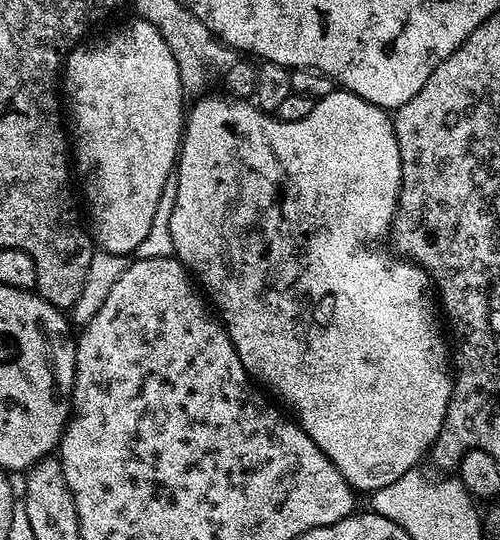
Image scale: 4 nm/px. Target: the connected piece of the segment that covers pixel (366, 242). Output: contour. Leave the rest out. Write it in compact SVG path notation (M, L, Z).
M138 17L132 20L132 23L109 32L103 43L96 47L84 46L68 54L61 67L61 95L65 100L66 118L67 115L71 118L69 139L73 144L73 167L77 172L78 186L79 183L83 186L81 199L82 202L83 199L87 202L85 215L89 220L89 234L94 246L126 257L138 252L141 241L149 237L153 213L157 213L157 201L161 201L161 189L165 189L165 177L174 173L177 177L177 201L173 201L173 217L169 217L174 258L194 276L209 299L211 294L210 302L226 327L227 336L235 346L243 368L252 380L258 381L264 388L272 387L283 398L282 406L290 412L294 422L305 433L309 433L317 449L321 449L321 453L329 457L341 477L345 477L347 484L356 492L373 493L385 485L393 485L397 477L405 477L405 473L420 466L422 459L424 462L425 456L441 433L441 425L445 421L445 413L451 400L453 359L449 354L448 336L446 339L439 328L441 315L437 310L437 295L430 277L410 259L396 257L390 250L387 252L379 248L379 242L382 239L384 242L385 236L390 232L395 211L399 208L401 193L401 153L392 116L384 108L342 89L333 90L318 100L313 113L309 113L309 117L301 117L301 121L281 121L274 114L261 110L254 102L207 93L192 102L195 104L187 115L187 132L183 135L185 92L177 61L173 61L173 53L169 53L165 37L161 37L153 24Z

